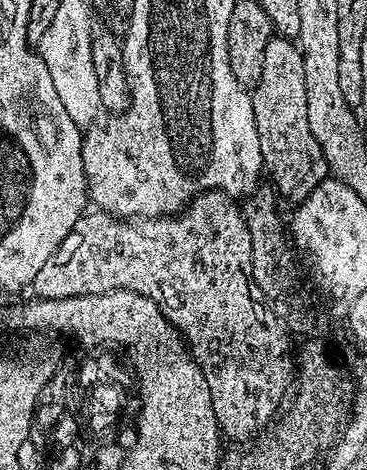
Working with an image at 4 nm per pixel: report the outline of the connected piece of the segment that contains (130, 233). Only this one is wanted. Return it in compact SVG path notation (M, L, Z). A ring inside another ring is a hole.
M209 190L204 194L198 194L191 205L182 211L178 216L164 216L162 218L152 218L150 220L140 221L134 224L132 221L123 220L102 212L94 212L95 214L84 213L75 222L71 223L71 231L69 236L65 236L61 240L61 244L55 247L53 256L49 256L49 260L45 260L45 264L37 272L37 276L31 279L30 289L35 298L48 298L49 300L65 300L73 296L89 296L90 294L104 294L105 292L113 292L114 290L128 290L129 292L137 292L141 296L149 296L154 300L163 313L167 315L167 321L180 331L185 339L186 345L189 347L189 353L195 359L195 363L199 366L199 371L205 376L205 384L209 384L209 396L213 404L213 412L217 416L217 424L219 425L219 433L224 439L232 438L232 443L243 444L246 438L258 435L260 432L271 426L273 419L276 417L277 411L281 406L281 399L288 393L289 387L293 382L293 354L289 348L288 340L280 340L275 338L275 329L280 327L278 318L267 309L266 302L259 300L255 306L255 310L251 310L251 305L256 300L253 293L253 283L251 279L243 281L244 274L239 274L239 258L247 258L247 221L243 219L243 212L240 203L236 201L232 195L225 194L221 190ZM231 334L271 334L271 338L231 338Z

